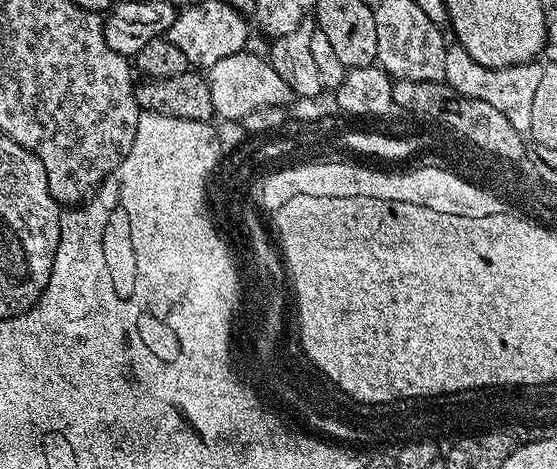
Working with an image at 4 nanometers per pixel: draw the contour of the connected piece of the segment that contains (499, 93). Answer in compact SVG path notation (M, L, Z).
M459 45L450 46L447 51L444 82L464 99L487 101L487 105L499 109L499 113L503 113L503 117L507 117L507 121L511 121L511 125L515 125L515 129L522 133L531 129L531 104L540 76L541 67L536 62L496 69L479 65Z

